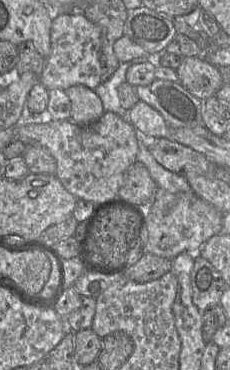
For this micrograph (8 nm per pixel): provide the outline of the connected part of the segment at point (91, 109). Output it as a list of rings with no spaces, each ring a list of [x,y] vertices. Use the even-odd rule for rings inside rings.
[[[73,85],[66,89],[71,101],[71,118],[77,125],[88,125],[96,122],[104,113],[101,99],[84,85]]]

